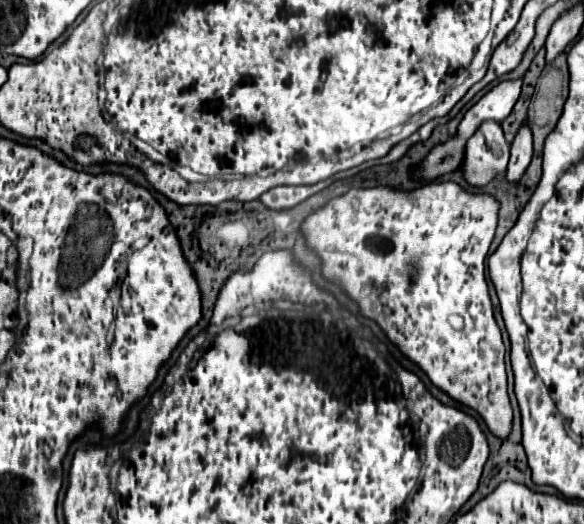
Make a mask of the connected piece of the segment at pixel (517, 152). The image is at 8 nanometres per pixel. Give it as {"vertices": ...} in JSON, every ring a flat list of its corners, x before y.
{"vertices":[[528,120,522,122,522,126,518,128,518,134,514,136,512,144,510,144,510,162,508,162,508,170,506,170,506,178,510,182,518,182,524,174,524,170,528,168,530,160,532,160,532,130,528,126]]}

